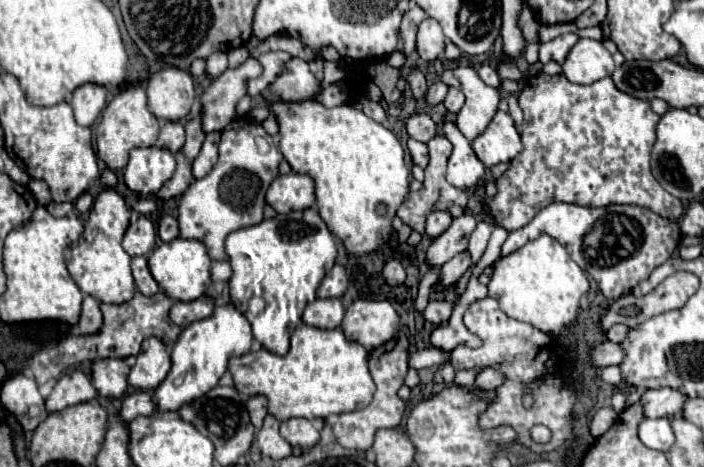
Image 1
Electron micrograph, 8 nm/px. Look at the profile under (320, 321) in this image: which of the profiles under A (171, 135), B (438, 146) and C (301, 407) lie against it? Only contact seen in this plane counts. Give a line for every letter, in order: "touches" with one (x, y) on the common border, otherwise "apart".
A: apart
B: apart
C: touches (320, 327)

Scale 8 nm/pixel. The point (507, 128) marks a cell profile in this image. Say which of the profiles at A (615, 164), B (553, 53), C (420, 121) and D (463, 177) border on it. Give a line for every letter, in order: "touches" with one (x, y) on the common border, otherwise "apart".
A: touches (521, 143)
B: apart
C: apart
D: touches (477, 156)

